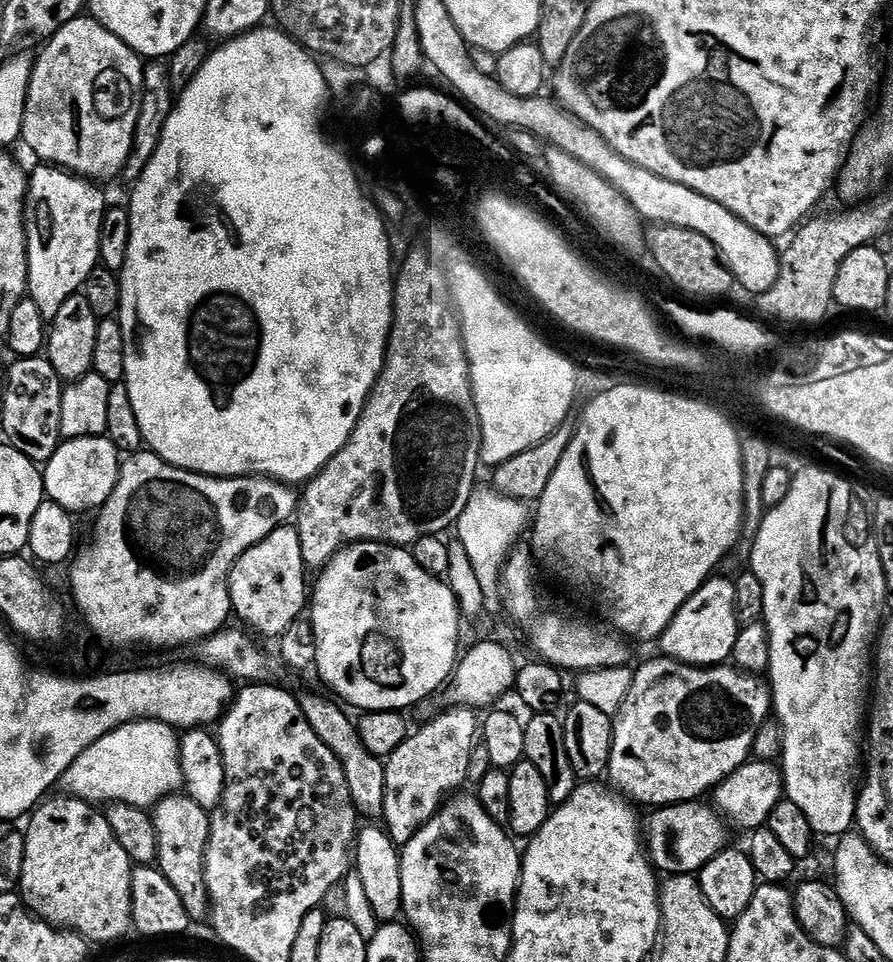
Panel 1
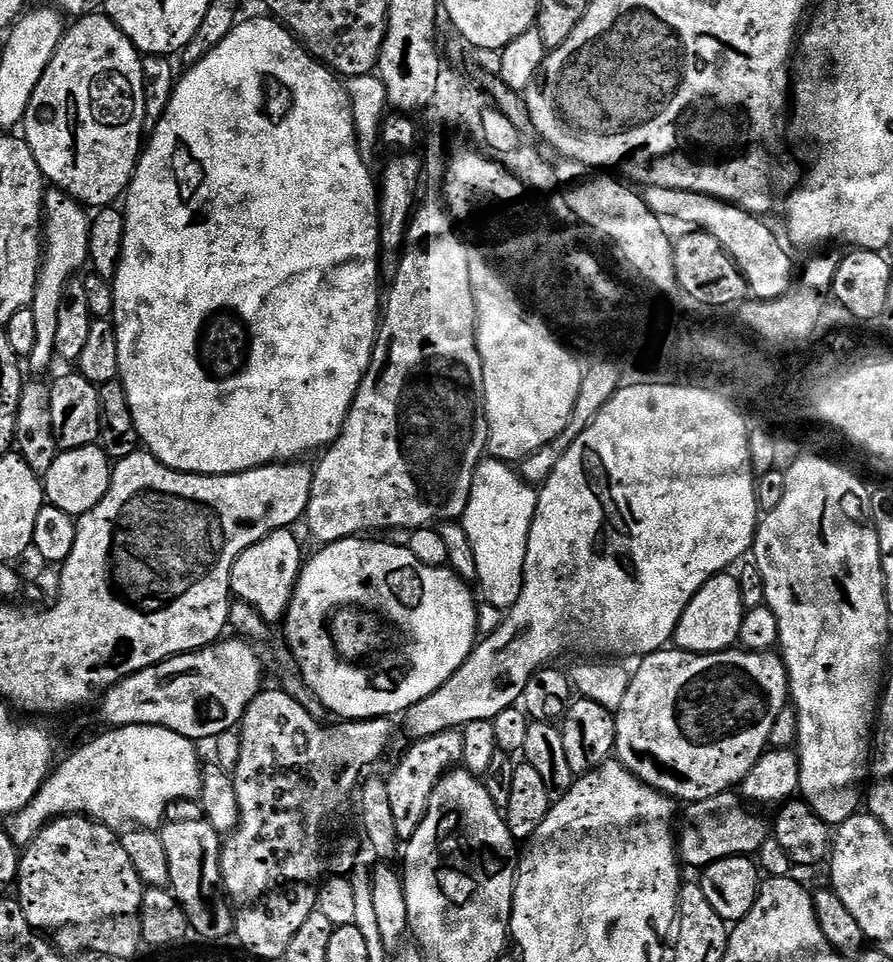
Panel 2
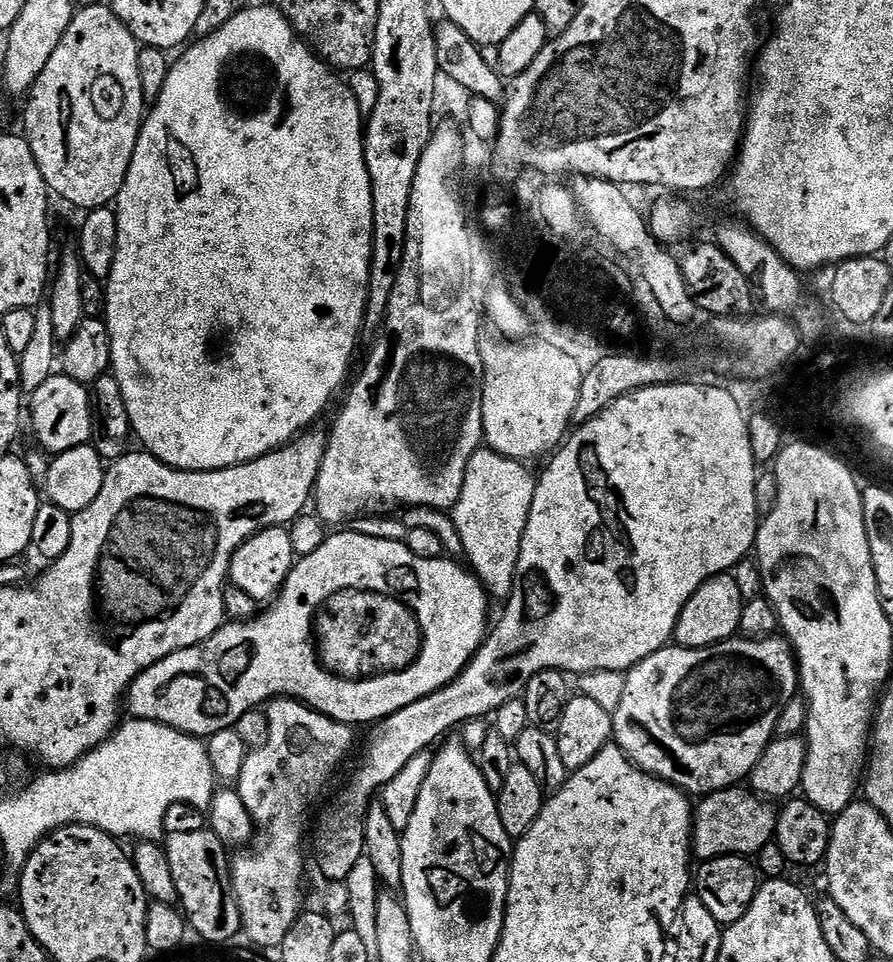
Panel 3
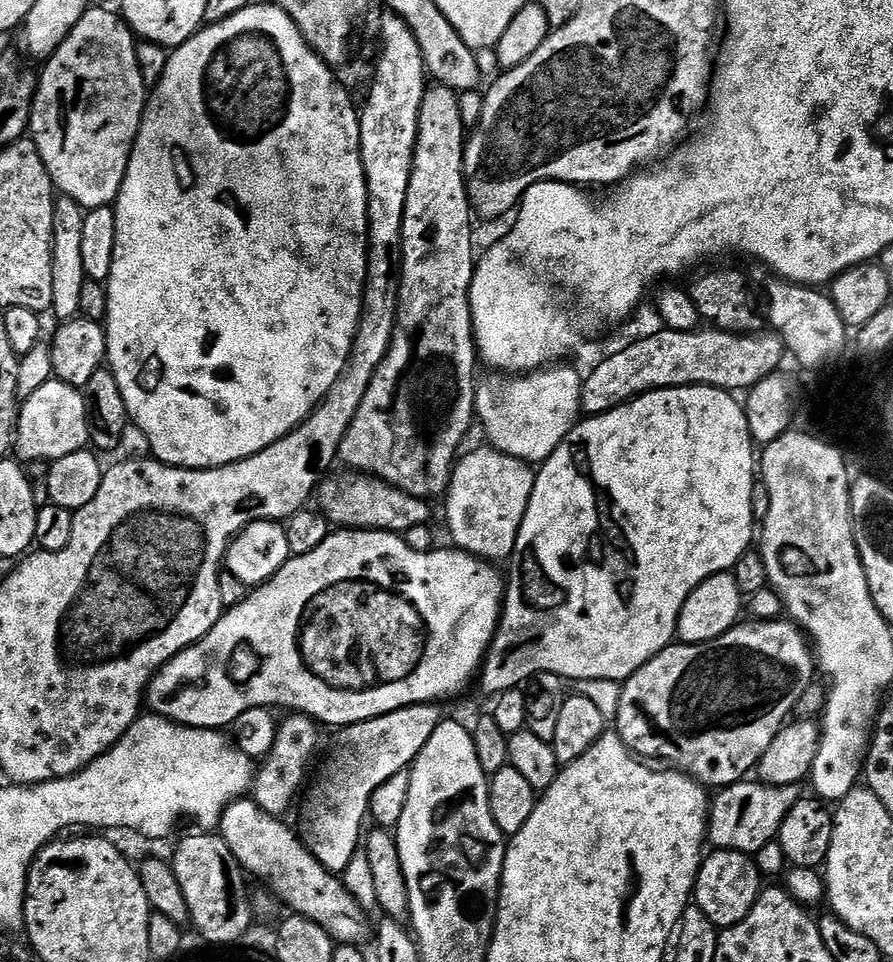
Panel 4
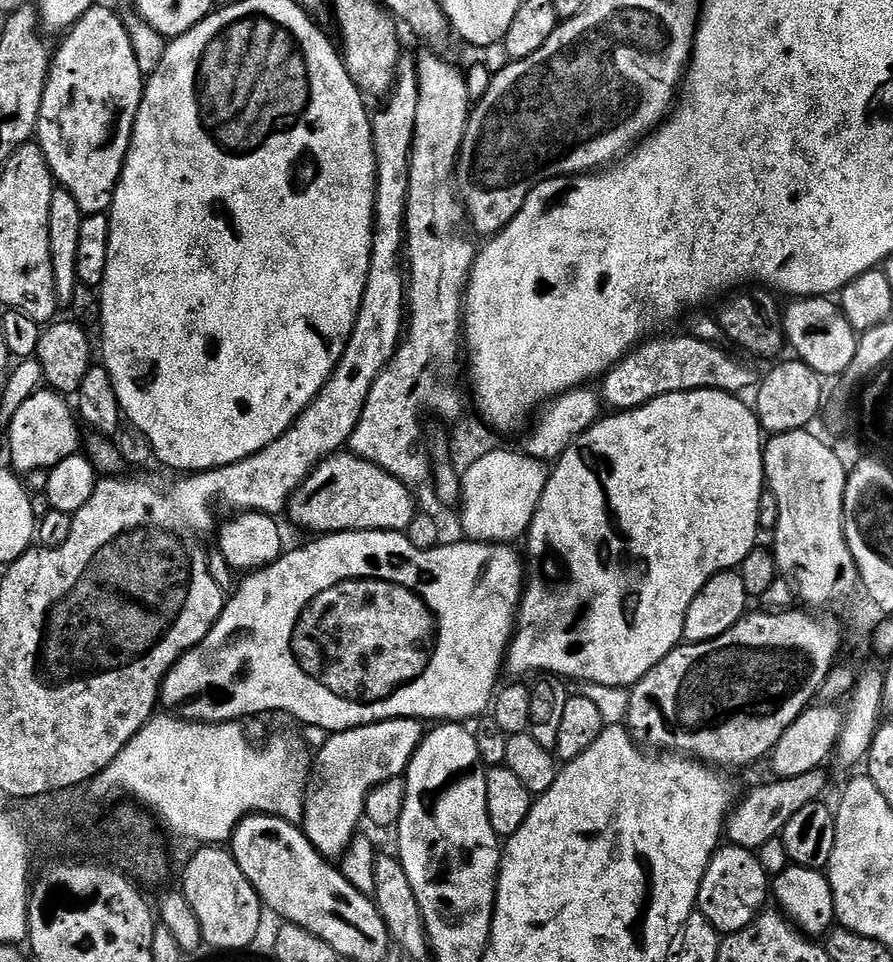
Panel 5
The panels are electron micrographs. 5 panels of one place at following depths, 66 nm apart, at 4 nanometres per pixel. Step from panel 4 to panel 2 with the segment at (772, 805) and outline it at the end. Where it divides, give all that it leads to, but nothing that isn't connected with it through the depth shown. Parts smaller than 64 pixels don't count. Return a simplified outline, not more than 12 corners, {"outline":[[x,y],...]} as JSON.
{"outline":[[735,791],[683,809],[678,855],[703,870],[759,853],[770,824]]}

